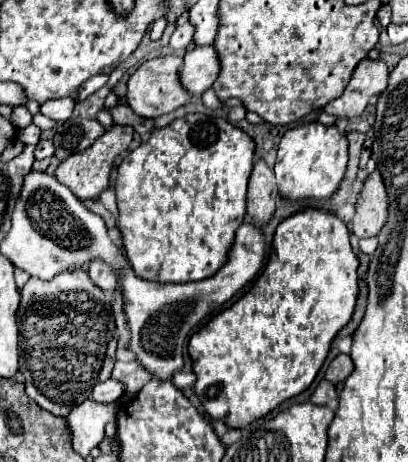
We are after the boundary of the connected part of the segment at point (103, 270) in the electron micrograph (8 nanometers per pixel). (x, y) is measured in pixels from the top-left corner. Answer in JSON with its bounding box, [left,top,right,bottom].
[89,258,117,292]

